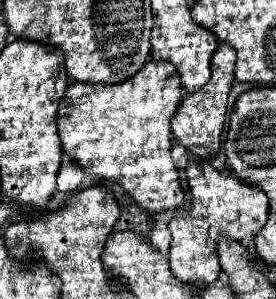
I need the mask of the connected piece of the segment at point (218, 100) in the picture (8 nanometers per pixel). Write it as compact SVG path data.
M221 44L213 58L211 58L211 80L197 90L195 94L187 94L181 104L179 110L173 118L173 138L177 144L185 146L191 154L195 154L197 158L211 158L219 152L221 142L219 136L223 132L223 122L225 122L225 106L227 106L227 96L231 90L231 84L235 80L233 74L235 68L235 50L227 44Z

